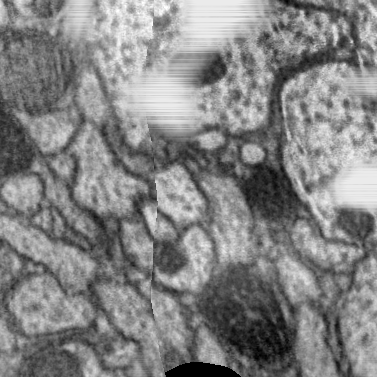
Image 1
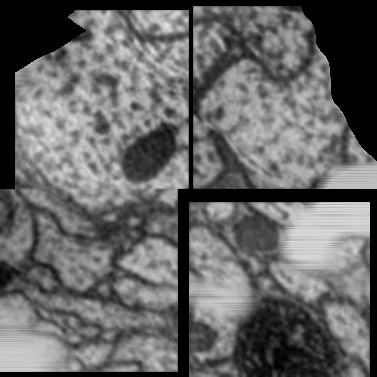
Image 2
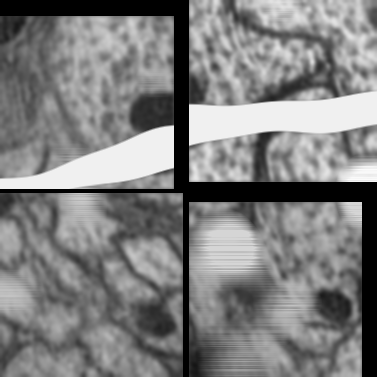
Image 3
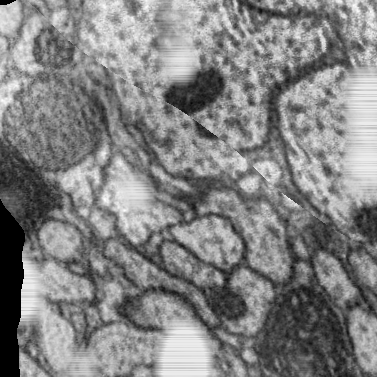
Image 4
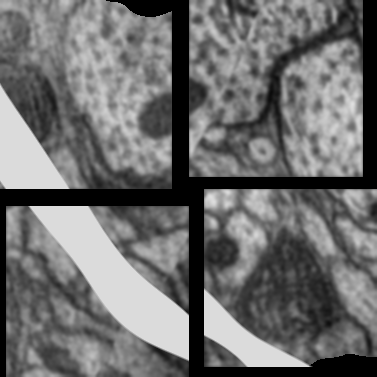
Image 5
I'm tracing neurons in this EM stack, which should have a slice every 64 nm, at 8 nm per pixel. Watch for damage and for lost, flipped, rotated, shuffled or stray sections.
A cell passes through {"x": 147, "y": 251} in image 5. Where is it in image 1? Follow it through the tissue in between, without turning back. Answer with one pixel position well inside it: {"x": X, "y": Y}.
{"x": 174, "y": 193}

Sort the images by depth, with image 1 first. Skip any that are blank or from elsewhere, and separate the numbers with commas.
1, 3, 2, 4, 5

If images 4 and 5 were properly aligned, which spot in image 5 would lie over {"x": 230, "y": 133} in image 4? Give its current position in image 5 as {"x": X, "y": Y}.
{"x": 227, "y": 108}

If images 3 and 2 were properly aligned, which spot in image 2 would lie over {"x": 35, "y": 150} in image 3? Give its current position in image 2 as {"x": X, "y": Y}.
{"x": 22, "y": 223}

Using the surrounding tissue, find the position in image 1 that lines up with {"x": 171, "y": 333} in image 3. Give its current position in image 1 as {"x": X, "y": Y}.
{"x": 184, "y": 268}

